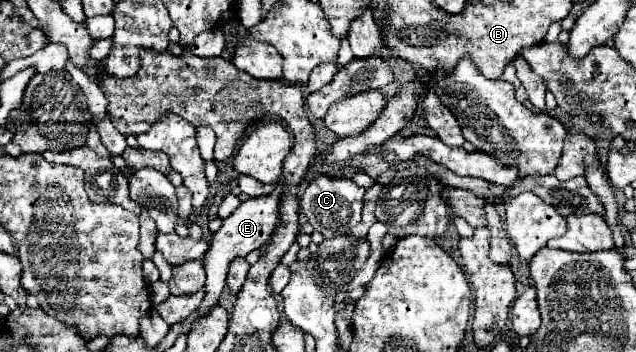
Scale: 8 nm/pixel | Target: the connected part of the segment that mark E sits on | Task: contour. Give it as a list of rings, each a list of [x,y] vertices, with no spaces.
[[[277,185],[277,189],[269,197],[255,197],[255,199],[243,201],[227,219],[223,219],[221,229],[213,235],[211,249],[205,255],[205,271],[207,271],[205,297],[203,297],[203,301],[201,301],[199,309],[197,309],[197,317],[205,317],[219,303],[231,261],[237,259],[237,257],[247,257],[251,251],[261,249],[271,239],[273,229],[275,229],[277,219],[279,219],[281,189],[283,189],[283,185]]]

